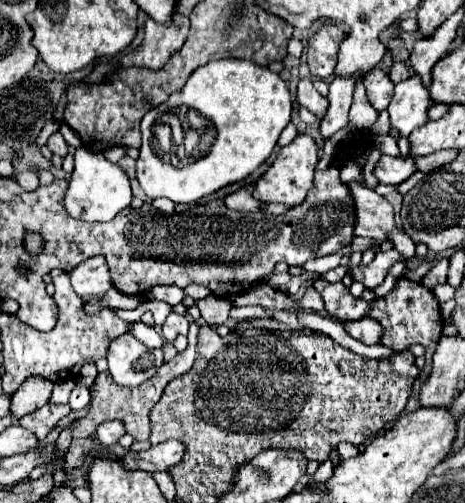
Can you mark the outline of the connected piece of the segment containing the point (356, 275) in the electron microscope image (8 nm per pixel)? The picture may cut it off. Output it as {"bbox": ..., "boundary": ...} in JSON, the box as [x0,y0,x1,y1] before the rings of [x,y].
{"bbox":[349,249,403,287],"boundary":[[[389,249],[389,251],[379,251],[375,255],[375,259],[369,263],[369,265],[355,265],[355,267],[349,267],[349,273],[353,277],[353,281],[359,281],[363,283],[365,287],[379,287],[389,271],[389,267],[397,261],[401,261],[403,257],[395,251],[395,249]]]}

